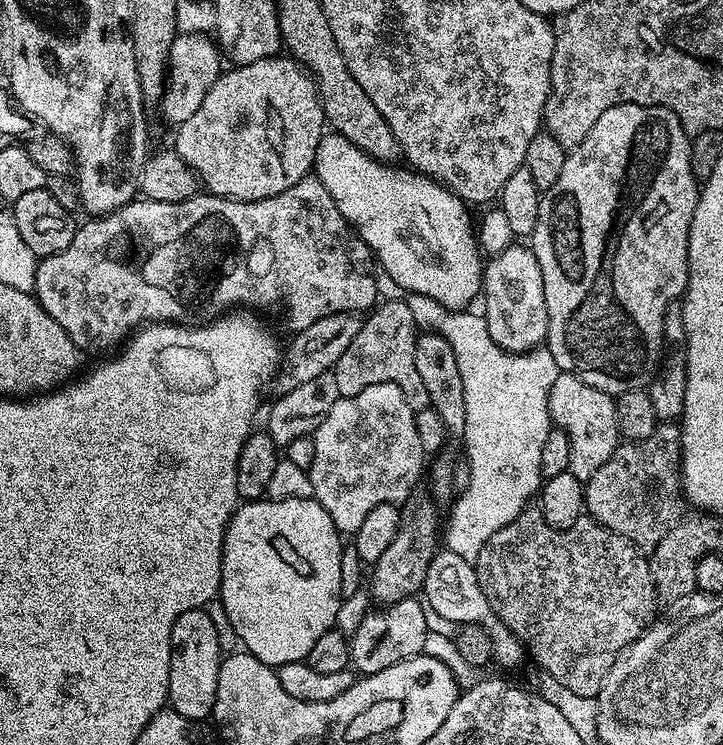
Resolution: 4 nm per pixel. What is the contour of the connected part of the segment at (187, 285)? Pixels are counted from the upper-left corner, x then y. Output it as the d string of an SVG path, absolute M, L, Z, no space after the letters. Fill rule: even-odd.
M309 174L294 182L294 186L290 186L290 190L282 190L282 194L274 194L261 200L227 200L224 196L211 194L197 194L182 202L154 202L137 198L118 211L108 213L107 216L88 218L85 221L85 224L81 223L77 227L74 238L70 246L66 246L66 250L53 256L45 256L37 263L34 289L36 301L42 306L42 310L46 310L46 314L50 314L50 318L54 318L54 322L58 322L58 326L62 326L62 330L66 330L66 334L70 334L70 338L85 353L104 352L112 347L115 349L121 342L127 341L133 332L149 324L200 326L239 308L244 310L264 308L271 300L284 300L284 316L288 319L293 333L306 330L308 326L320 318L326 318L327 315L339 312L364 314L378 304L376 290L378 268L374 263L373 254L356 229L346 218L342 218L334 198L330 198L330 190L322 186L322 182L315 174Z

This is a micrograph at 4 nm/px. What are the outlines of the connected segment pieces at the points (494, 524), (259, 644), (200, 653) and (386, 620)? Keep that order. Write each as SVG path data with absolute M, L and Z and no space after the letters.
M410 292L406 299L416 325L429 332L437 332L439 336L446 338L446 342L450 342L450 347L454 349L454 358L458 358L458 370L462 373L462 386L466 390L466 426L462 443L463 455L470 466L470 486L455 497L456 506L449 516L447 513L442 540L443 543L448 543L445 544L447 551L474 562L482 546L486 546L486 542L490 542L490 538L498 534L498 530L521 516L542 487L542 444L546 442L546 434L554 426L548 413L550 386L554 386L561 370L547 346L534 348L530 352L502 350L490 336L488 323L479 311L453 310L434 302L434 298L426 298L426 294Z
M302 498L250 500L241 503L233 512L232 521L228 524L228 529L224 535L224 561L222 562L218 600L224 605L226 618L230 618L230 626L234 626L240 644L251 656L258 658L264 664L273 666L307 661L310 649L314 647L314 642L318 642L318 638L322 638L322 634L326 634L333 628L342 599L342 554L344 548L342 543L340 544L340 540L342 540L342 533L336 529L330 514L326 514L326 510L315 498L311 500L303 500Z
M204 608L186 610L172 627L172 653L170 654L170 682L168 704L171 711L201 722L207 721L214 710L214 698L218 694L218 670L222 653L218 642L218 630L210 622L210 614Z
M409 598L369 610L362 618L362 626L358 626L358 630L350 636L351 667L360 676L369 676L378 674L378 670L386 670L386 666L398 666L398 662L421 655L429 632L424 609L425 605L419 599Z

